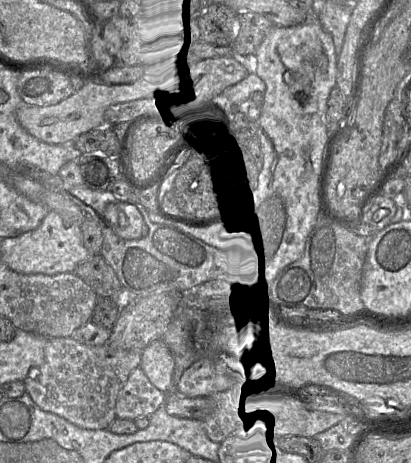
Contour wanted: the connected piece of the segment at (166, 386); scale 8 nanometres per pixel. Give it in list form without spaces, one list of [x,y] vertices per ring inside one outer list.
[[[161,339],[151,342],[144,348],[139,368],[157,389],[163,393],[175,393],[173,356]]]

